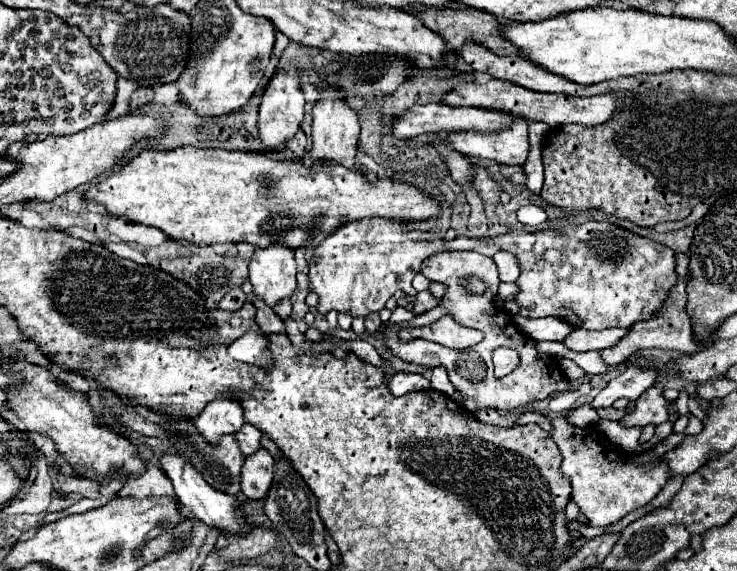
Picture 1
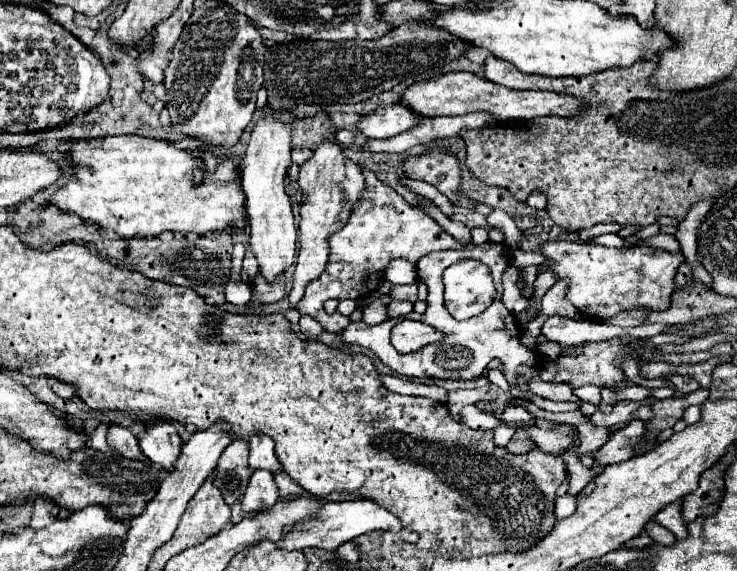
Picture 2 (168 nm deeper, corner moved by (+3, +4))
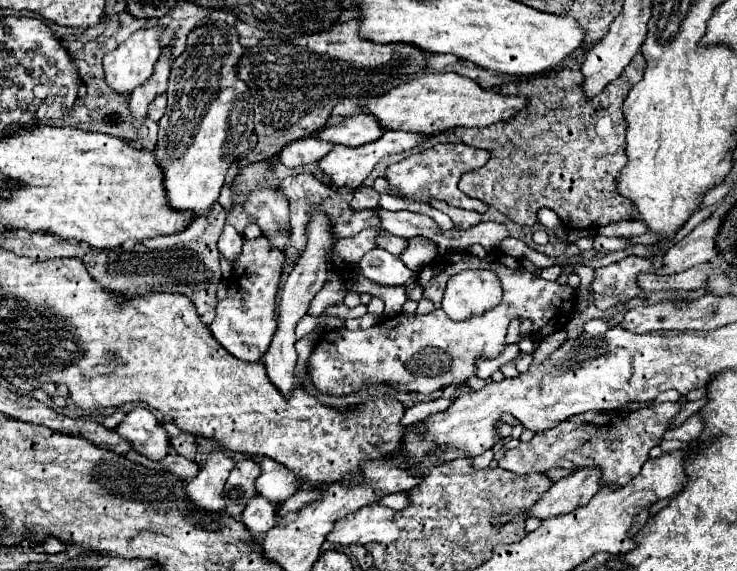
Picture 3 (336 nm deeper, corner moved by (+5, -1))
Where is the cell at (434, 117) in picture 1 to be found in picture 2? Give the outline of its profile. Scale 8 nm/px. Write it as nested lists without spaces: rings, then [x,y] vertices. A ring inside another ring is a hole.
[[[381,105],[377,107],[375,113],[365,115],[357,127],[371,139],[387,139],[387,137],[395,137],[411,127],[415,127],[417,123],[421,123],[425,117],[417,115],[415,111],[411,111],[405,105]]]

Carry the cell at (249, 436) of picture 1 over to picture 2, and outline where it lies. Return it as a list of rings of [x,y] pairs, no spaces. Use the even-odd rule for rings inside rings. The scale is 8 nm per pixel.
[[[253,433],[249,437],[249,465],[253,469],[267,469],[277,471],[281,463],[275,457],[275,443],[265,433]]]

